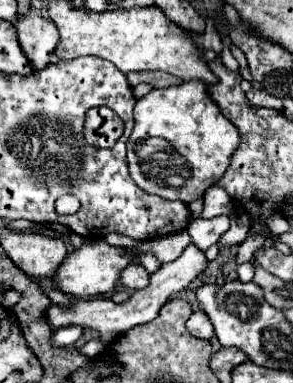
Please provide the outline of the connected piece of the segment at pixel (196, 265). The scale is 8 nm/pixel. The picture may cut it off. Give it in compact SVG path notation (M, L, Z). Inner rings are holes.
M189 245L183 255L173 261L173 263L165 263L161 265L159 271L155 271L149 279L149 285L145 289L139 289L139 291L133 291L131 297L123 303L113 303L111 299L75 299L73 301L73 307L67 311L67 309L61 309L57 305L51 305L49 307L49 313L47 313L47 323L51 325L51 329L61 329L65 325L81 325L81 327L91 327L95 331L99 331L101 335L101 341L105 345L109 345L109 341L113 341L117 335L125 333L127 329L133 329L135 325L141 325L141 323L149 323L155 319L155 315L159 313L159 309L163 307L163 303L177 295L179 291L183 291L199 273L203 273L203 269L207 267L207 257L205 253L195 247L195 245Z

